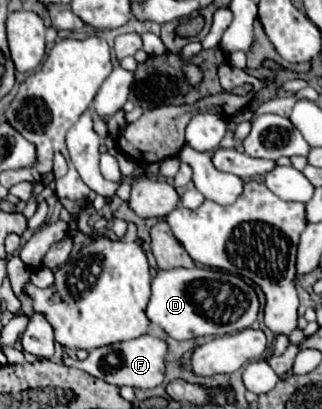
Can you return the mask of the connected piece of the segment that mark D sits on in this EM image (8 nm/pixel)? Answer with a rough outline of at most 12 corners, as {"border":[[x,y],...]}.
{"border":[[157,269],[147,319],[177,341],[243,331],[257,295],[219,269]]}

